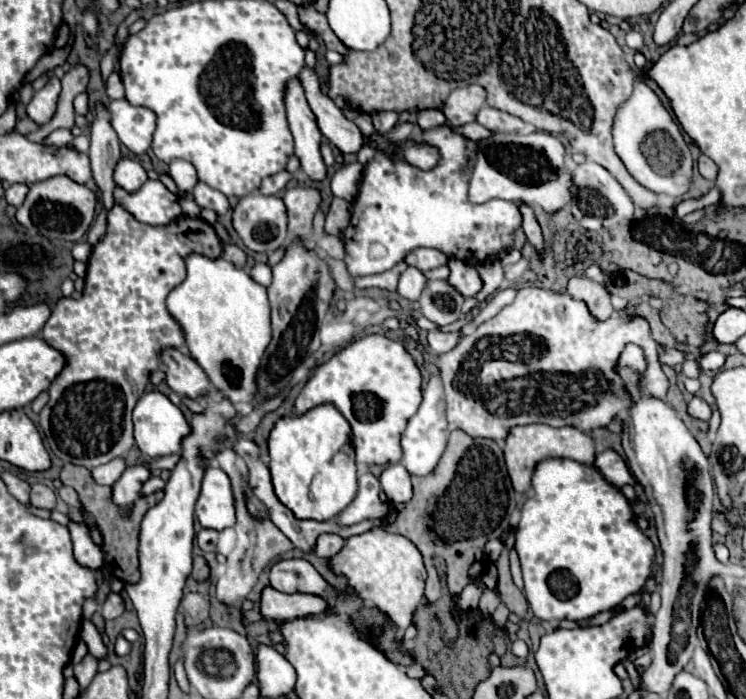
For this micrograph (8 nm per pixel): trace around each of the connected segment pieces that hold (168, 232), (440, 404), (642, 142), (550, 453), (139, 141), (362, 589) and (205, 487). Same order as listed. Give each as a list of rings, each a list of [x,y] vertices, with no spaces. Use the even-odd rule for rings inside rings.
[[[119,203],[107,211],[107,231],[91,251],[81,299],[61,297],[43,327],[43,339],[65,355],[65,367],[49,387],[49,403],[39,413],[39,425],[47,437],[47,445],[61,461],[93,469],[125,455],[133,447],[131,413],[145,393],[151,371],[159,367],[159,351],[163,347],[181,349],[185,345],[183,329],[169,315],[165,299],[185,279],[185,257],[195,251],[209,259],[219,259],[223,253],[221,239],[203,219],[179,217],[169,225],[153,227],[141,225]]]
[[[431,373],[431,379],[423,391],[423,403],[419,411],[411,417],[405,433],[401,435],[401,447],[403,447],[403,457],[401,465],[411,473],[411,475],[429,475],[437,461],[441,459],[443,451],[447,445],[447,421],[445,421],[445,399],[443,399],[443,387],[439,381],[437,373]]]
[[[635,83],[633,95],[617,109],[613,123],[613,141],[615,151],[625,163],[627,171],[643,187],[653,193],[665,193],[671,197],[681,197],[687,193],[693,171],[689,145],[685,143],[675,119],[645,83]]]
[[[519,425],[519,427],[511,427],[509,435],[505,437],[503,455],[505,455],[505,465],[507,465],[507,473],[511,477],[513,489],[519,491],[519,493],[525,493],[531,487],[531,475],[533,475],[537,461],[547,459],[547,457],[567,457],[567,459],[573,459],[573,461],[579,461],[579,463],[593,465],[595,443],[587,433],[583,433],[575,427],[555,429],[555,427],[549,427],[549,425],[547,427]]]
[[[127,99],[111,101],[111,125],[119,135],[121,143],[135,155],[143,155],[153,137],[155,115],[145,107],[133,107]]]
[[[375,527],[367,533],[349,537],[345,547],[329,559],[329,569],[335,575],[347,577],[347,583],[355,595],[363,601],[371,601],[399,631],[405,631],[411,625],[413,611],[423,597],[427,573],[419,549],[409,539]]]
[[[209,467],[203,477],[201,495],[195,505],[195,515],[205,529],[223,531],[235,525],[235,499],[227,473],[219,467]]]

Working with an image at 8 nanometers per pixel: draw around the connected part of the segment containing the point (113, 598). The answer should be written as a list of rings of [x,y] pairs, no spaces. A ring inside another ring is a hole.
[[[109,593],[105,605],[101,607],[101,615],[121,615],[123,613],[123,599],[119,593]]]

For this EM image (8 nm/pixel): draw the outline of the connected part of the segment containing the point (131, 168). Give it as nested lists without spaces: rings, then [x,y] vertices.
[[[121,159],[115,171],[115,183],[125,189],[127,193],[135,193],[141,189],[141,185],[147,181],[145,169],[133,161],[133,159]]]

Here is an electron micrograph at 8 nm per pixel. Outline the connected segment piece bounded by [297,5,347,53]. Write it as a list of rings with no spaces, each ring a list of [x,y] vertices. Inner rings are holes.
[[[301,5],[301,7],[297,9],[297,13],[299,13],[301,25],[303,25],[305,29],[317,33],[317,35],[323,39],[323,43],[325,43],[327,49],[333,49],[333,51],[339,51],[339,53],[347,53],[345,45],[333,35],[333,31],[331,31],[331,27],[329,27],[329,23],[327,23],[327,19],[325,19],[323,13],[315,11],[313,5]]]

